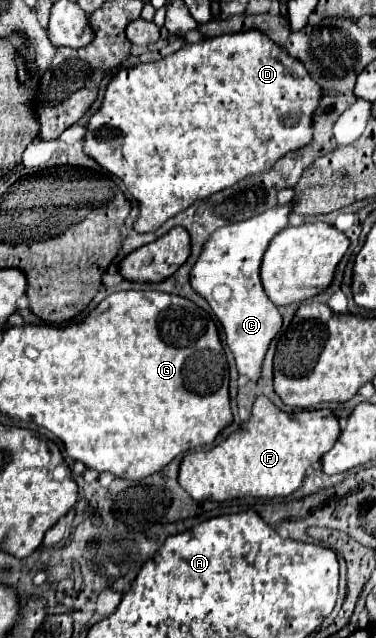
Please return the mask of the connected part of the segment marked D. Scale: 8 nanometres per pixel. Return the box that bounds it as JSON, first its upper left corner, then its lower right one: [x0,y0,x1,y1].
[84,29,322,233]

